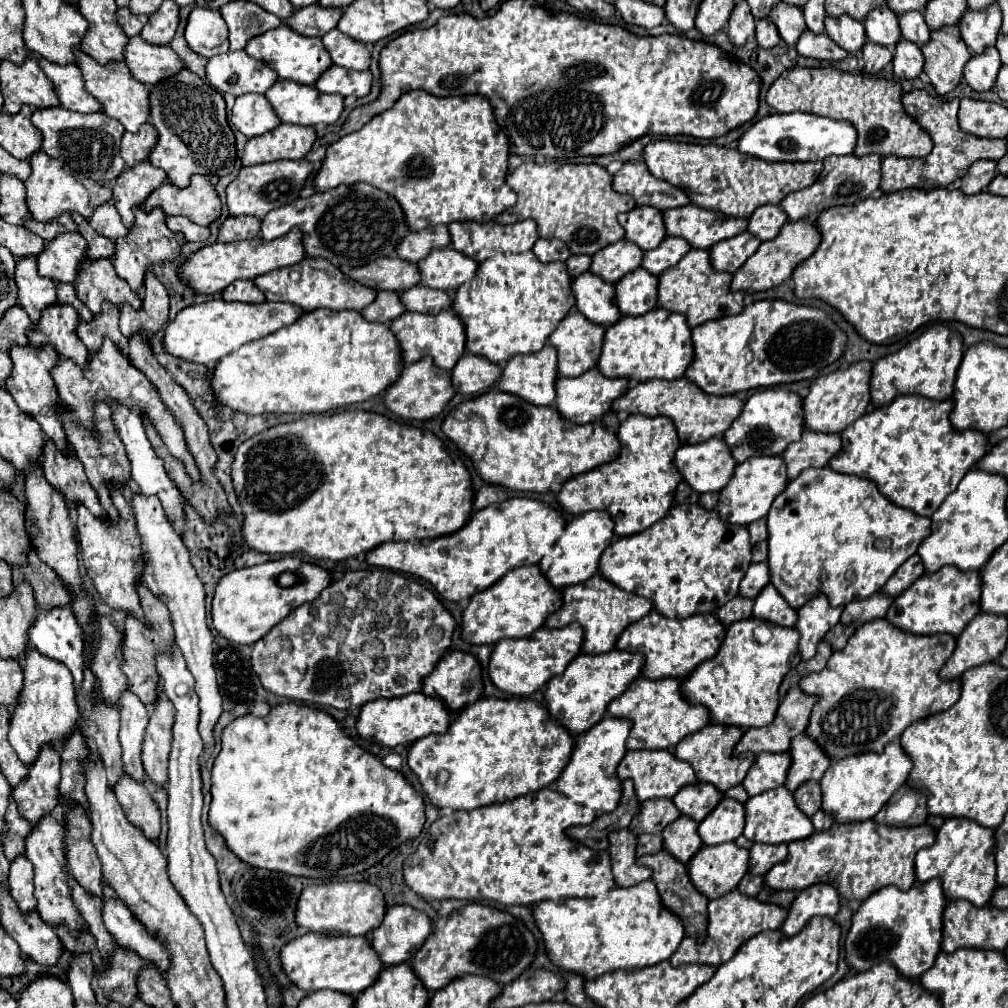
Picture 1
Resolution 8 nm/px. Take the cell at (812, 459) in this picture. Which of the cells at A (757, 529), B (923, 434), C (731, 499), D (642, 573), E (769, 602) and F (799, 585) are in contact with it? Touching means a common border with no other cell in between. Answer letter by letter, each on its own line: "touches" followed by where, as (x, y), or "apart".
A: apart
B: touches (837, 451)
C: touches (785, 467)
D: apart
E: apart
F: touches (805, 469)

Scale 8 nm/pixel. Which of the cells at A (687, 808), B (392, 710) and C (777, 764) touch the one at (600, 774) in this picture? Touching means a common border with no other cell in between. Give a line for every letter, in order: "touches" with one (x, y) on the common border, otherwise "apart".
A: apart
B: apart
C: apart

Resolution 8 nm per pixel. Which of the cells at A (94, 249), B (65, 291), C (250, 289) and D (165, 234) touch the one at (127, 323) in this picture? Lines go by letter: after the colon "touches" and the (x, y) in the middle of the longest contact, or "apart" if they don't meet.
A: apart
B: apart
C: apart
D: touches (143, 277)

